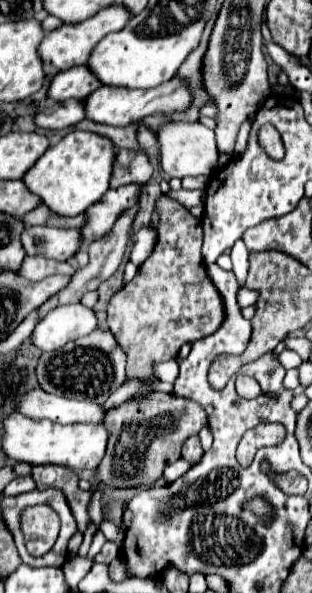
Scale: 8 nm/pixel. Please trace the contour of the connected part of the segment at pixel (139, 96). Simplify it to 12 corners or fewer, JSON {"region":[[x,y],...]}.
{"region":[[179,76],[149,90],[101,86],[85,100],[87,118],[127,126],[173,116],[193,104]]}

